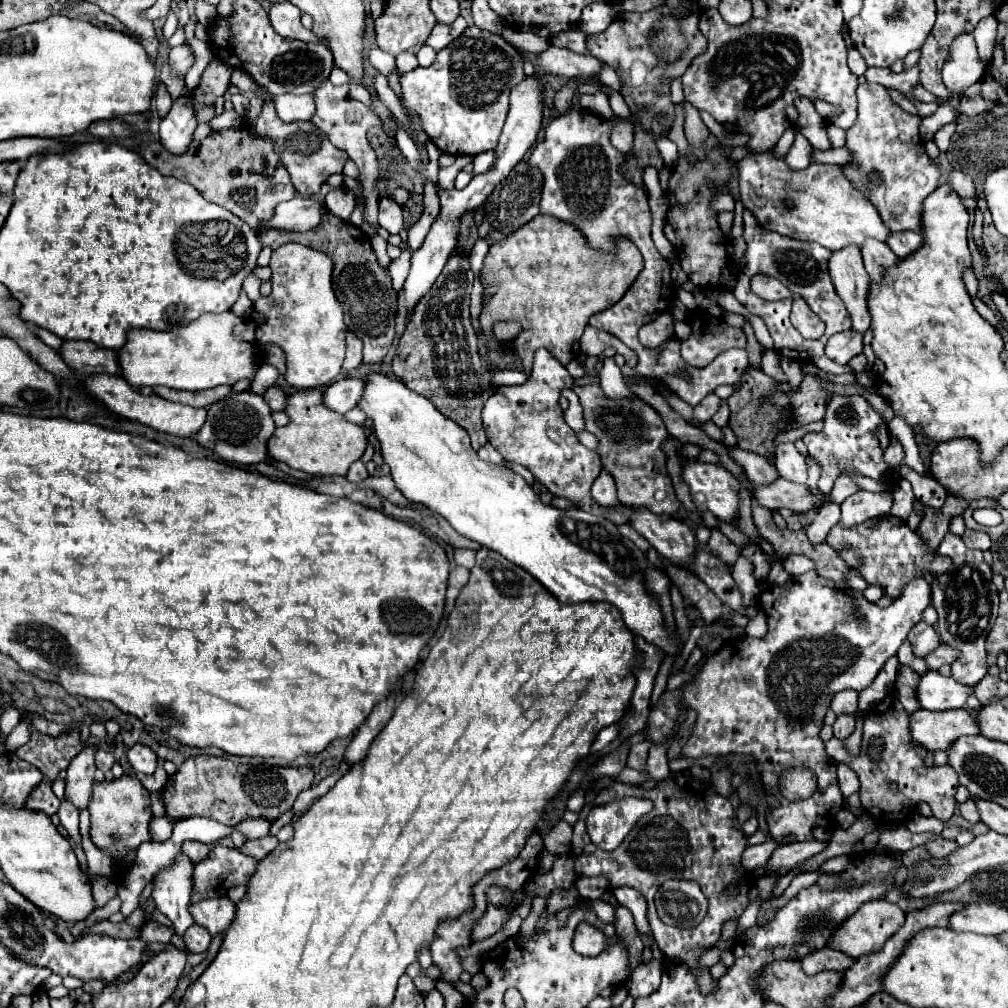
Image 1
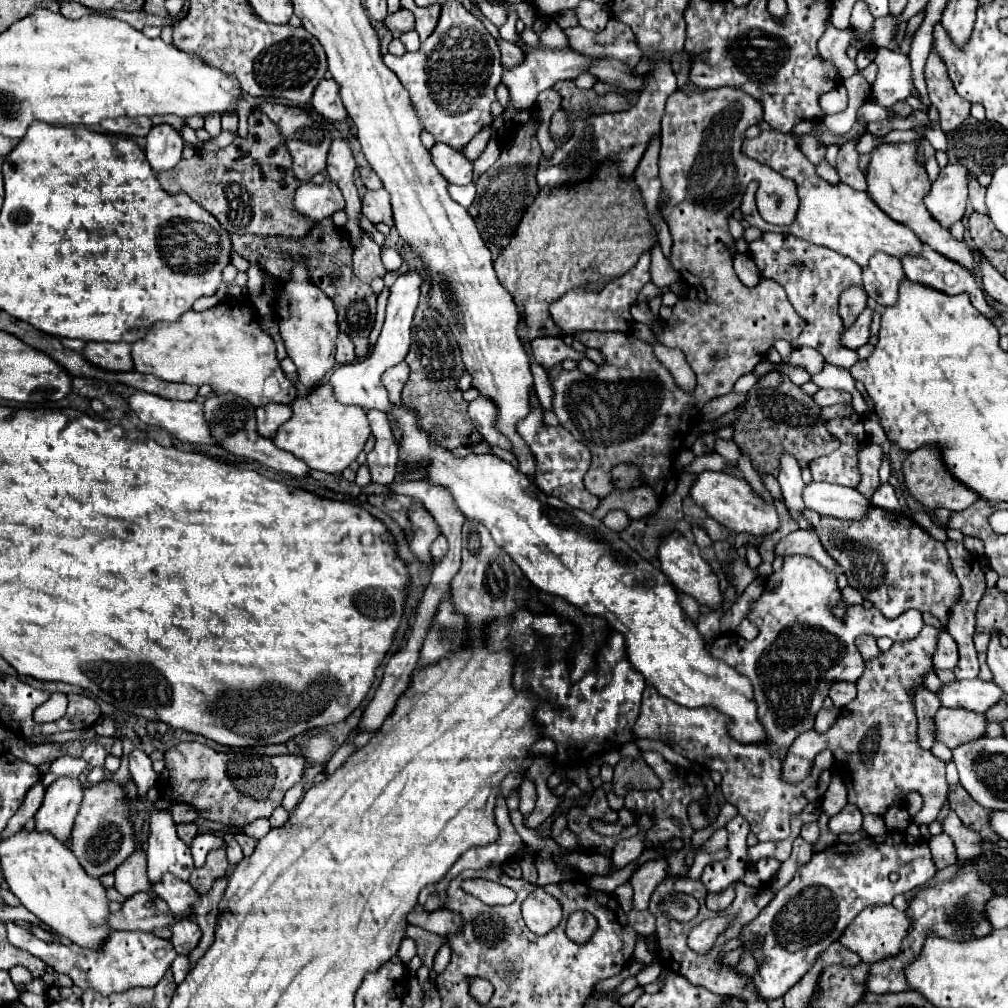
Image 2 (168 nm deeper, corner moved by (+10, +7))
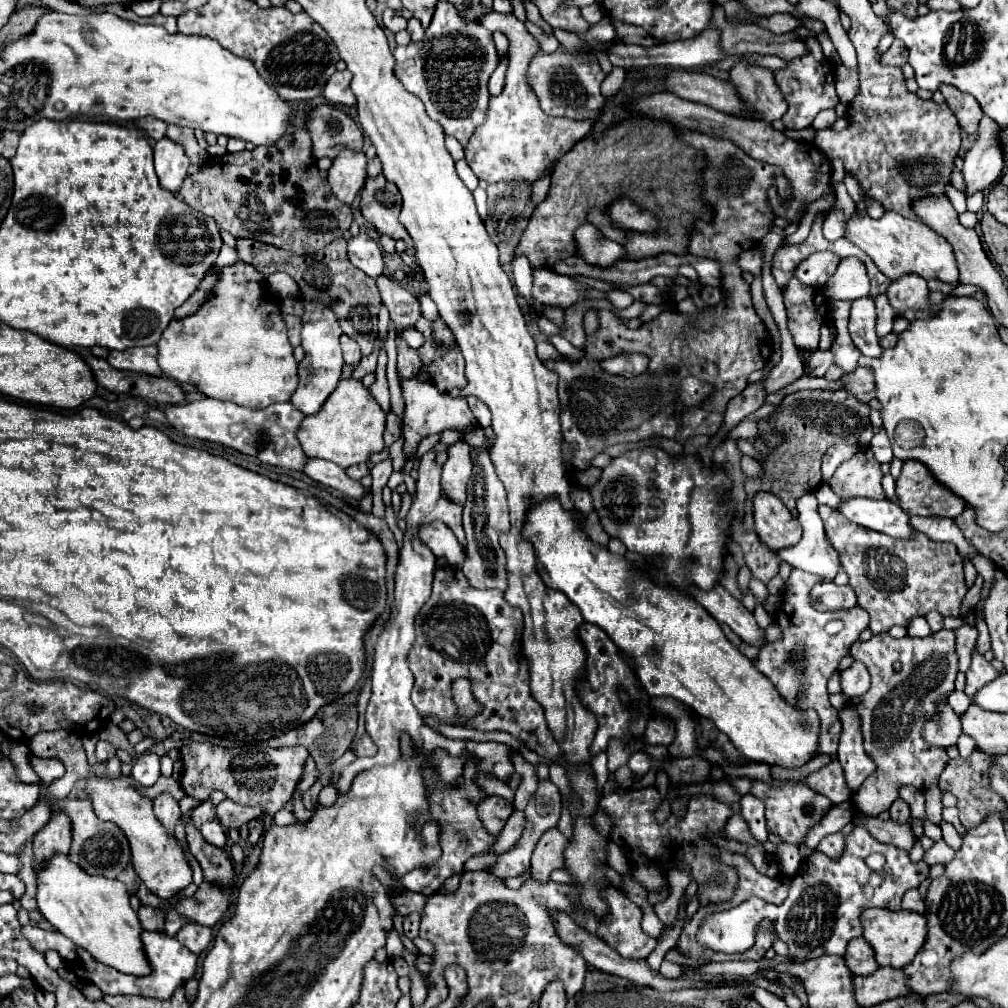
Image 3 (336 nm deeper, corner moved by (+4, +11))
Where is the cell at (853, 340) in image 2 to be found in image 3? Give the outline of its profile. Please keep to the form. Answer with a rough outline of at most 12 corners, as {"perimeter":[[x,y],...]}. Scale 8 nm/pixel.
{"perimeter":[[884,295],[876,303],[876,335],[892,331],[896,311]]}

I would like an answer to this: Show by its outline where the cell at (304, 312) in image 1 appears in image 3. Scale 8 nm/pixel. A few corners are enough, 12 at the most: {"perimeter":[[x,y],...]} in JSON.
{"perimeter":[[302,299],[292,403],[314,415],[342,373],[332,305]]}

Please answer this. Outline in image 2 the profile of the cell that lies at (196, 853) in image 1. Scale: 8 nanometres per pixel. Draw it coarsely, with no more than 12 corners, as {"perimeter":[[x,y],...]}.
{"perimeter":[[196,823],[178,825],[178,837],[186,845],[198,833]]}

